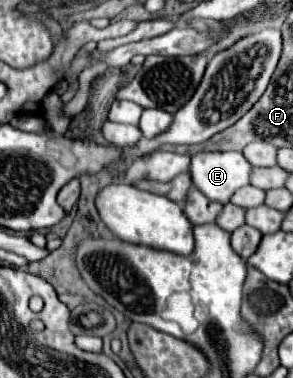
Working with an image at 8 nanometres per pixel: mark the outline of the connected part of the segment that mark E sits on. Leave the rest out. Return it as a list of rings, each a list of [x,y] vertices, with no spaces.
[[[228,151],[228,153],[196,153],[190,163],[190,175],[194,185],[212,201],[218,203],[230,203],[230,197],[240,189],[250,185],[250,173],[252,165],[246,161],[246,157],[238,151]]]

